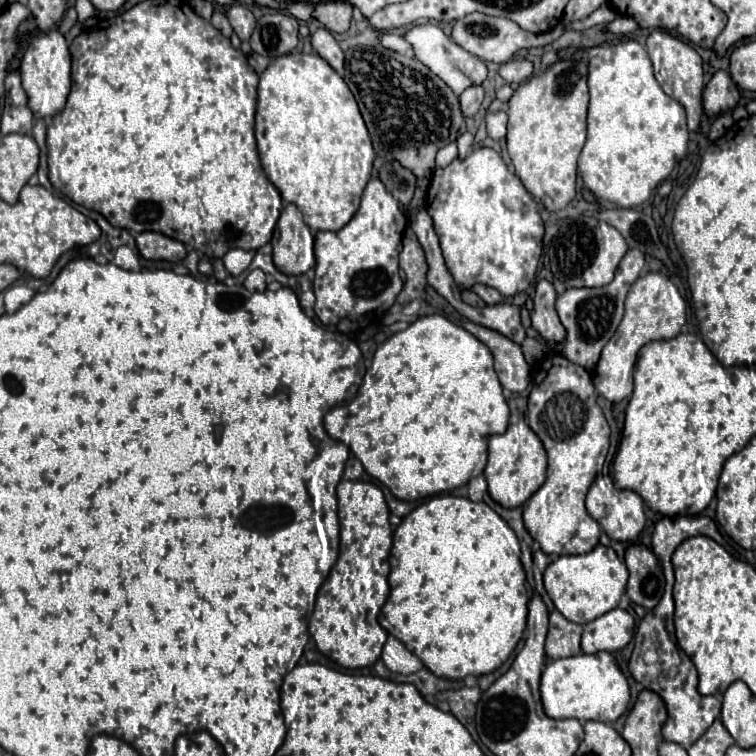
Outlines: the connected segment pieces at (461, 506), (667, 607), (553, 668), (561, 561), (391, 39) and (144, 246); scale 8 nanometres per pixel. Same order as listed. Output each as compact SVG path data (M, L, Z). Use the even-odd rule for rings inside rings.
M443 494L421 504L403 518L397 534L393 532L389 564L391 592L381 608L379 622L435 676L447 680L461 680L467 674L483 676L497 670L511 656L527 624L531 592L525 586L521 546L515 532L485 502Z
M667 592L657 608L653 608L641 622L635 632L635 648L629 660L631 676L643 684L645 690L659 694L667 706L667 722L663 726L663 738L683 748L689 748L721 714L721 700L717 696L701 696L697 692L697 668L691 658L677 646L675 628L673 628L673 596ZM645 650L655 650L659 660L655 664L645 664L643 654Z
M609 652L577 654L553 660L541 676L541 700L549 718L577 718L581 722L615 722L629 704L629 684Z
M597 546L589 554L579 556L561 556L555 562L551 562L543 574L545 590L557 610L577 624L587 624L589 620L595 620L597 616L603 616L609 612L609 608L615 608L625 592L629 572L625 564L617 558L613 548Z
M383 32L381 34L381 44L387 48L387 50L393 50L393 52L411 52L411 44L403 38L403 34L399 32Z
M141 232L137 236L137 250L147 260L169 260L169 262L179 262L187 254L181 242L163 236L159 232Z

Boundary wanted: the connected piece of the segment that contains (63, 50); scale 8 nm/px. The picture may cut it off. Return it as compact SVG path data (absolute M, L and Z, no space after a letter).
M57 30L39 34L25 46L19 72L21 86L29 96L29 108L33 108L35 118L51 118L61 112L71 88L71 54L65 38Z

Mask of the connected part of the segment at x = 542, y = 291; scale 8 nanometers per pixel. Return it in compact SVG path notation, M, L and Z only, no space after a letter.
M539 280L535 286L535 298L533 298L535 310L531 314L531 322L533 322L533 328L545 340L561 344L565 340L565 328L557 316L555 300L557 300L557 292L553 284L547 280Z

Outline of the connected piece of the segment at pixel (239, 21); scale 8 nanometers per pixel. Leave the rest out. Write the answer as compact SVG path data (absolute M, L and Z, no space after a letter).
M233 4L229 10L227 10L227 18L235 30L235 34L241 38L241 40L249 40L251 38L251 32L255 28L255 16L251 14L251 10L243 4Z

